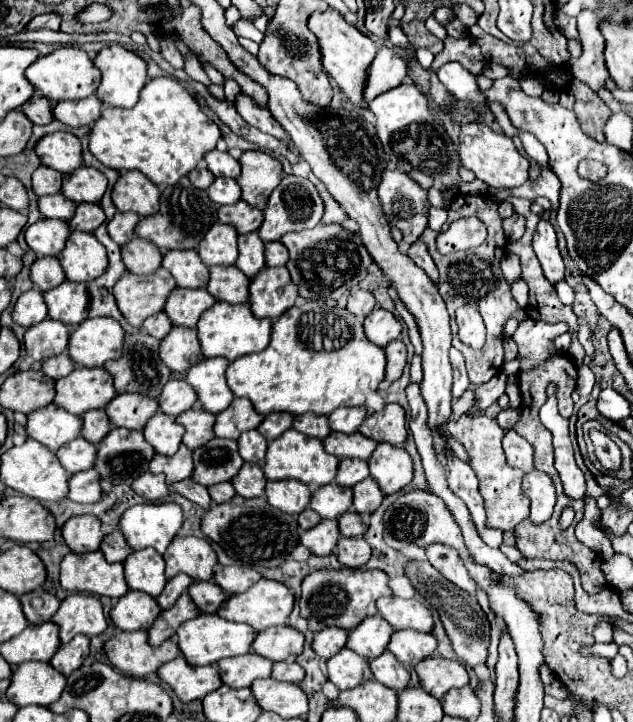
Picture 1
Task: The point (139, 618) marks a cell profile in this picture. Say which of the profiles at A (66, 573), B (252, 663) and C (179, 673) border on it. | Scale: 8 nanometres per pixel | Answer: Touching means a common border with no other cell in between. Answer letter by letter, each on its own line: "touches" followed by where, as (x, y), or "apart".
A: touches (122, 595)
B: apart
C: apart

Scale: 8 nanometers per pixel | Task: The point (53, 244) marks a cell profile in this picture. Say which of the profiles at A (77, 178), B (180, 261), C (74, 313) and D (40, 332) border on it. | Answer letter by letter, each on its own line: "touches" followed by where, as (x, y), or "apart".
A: apart
B: apart
C: apart
D: apart

